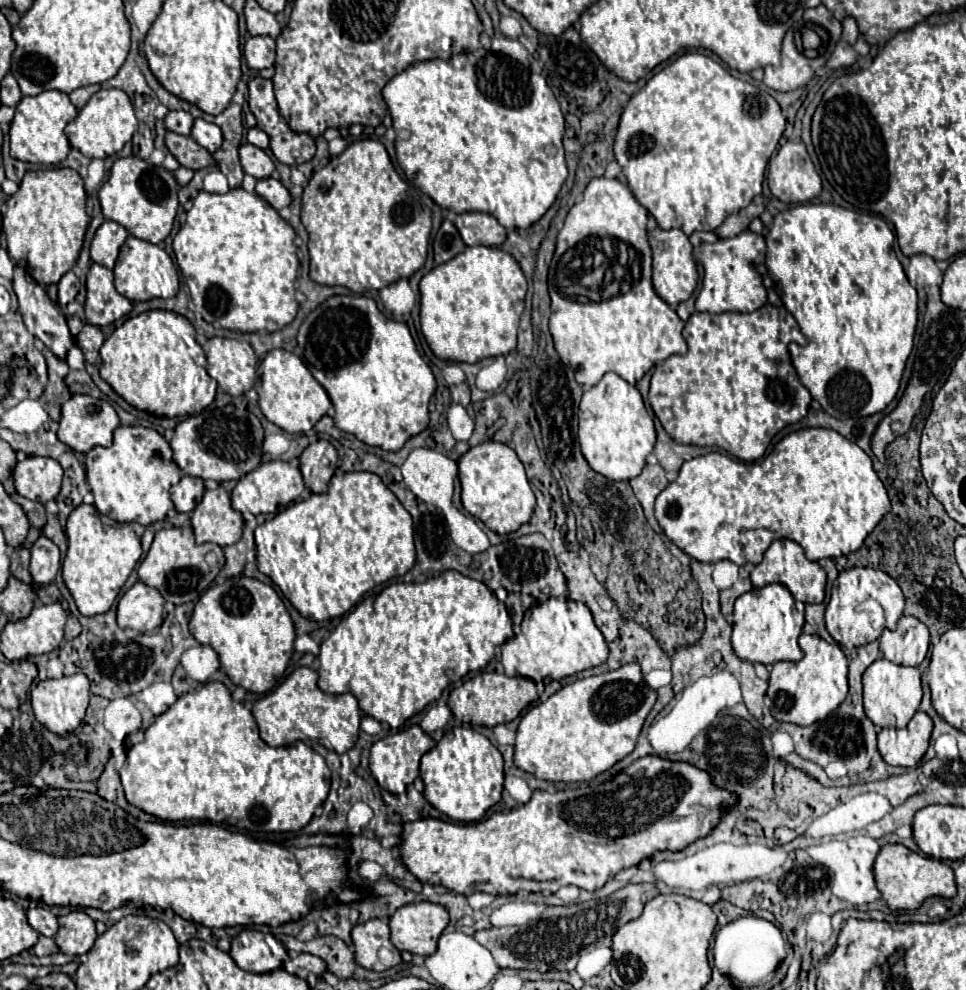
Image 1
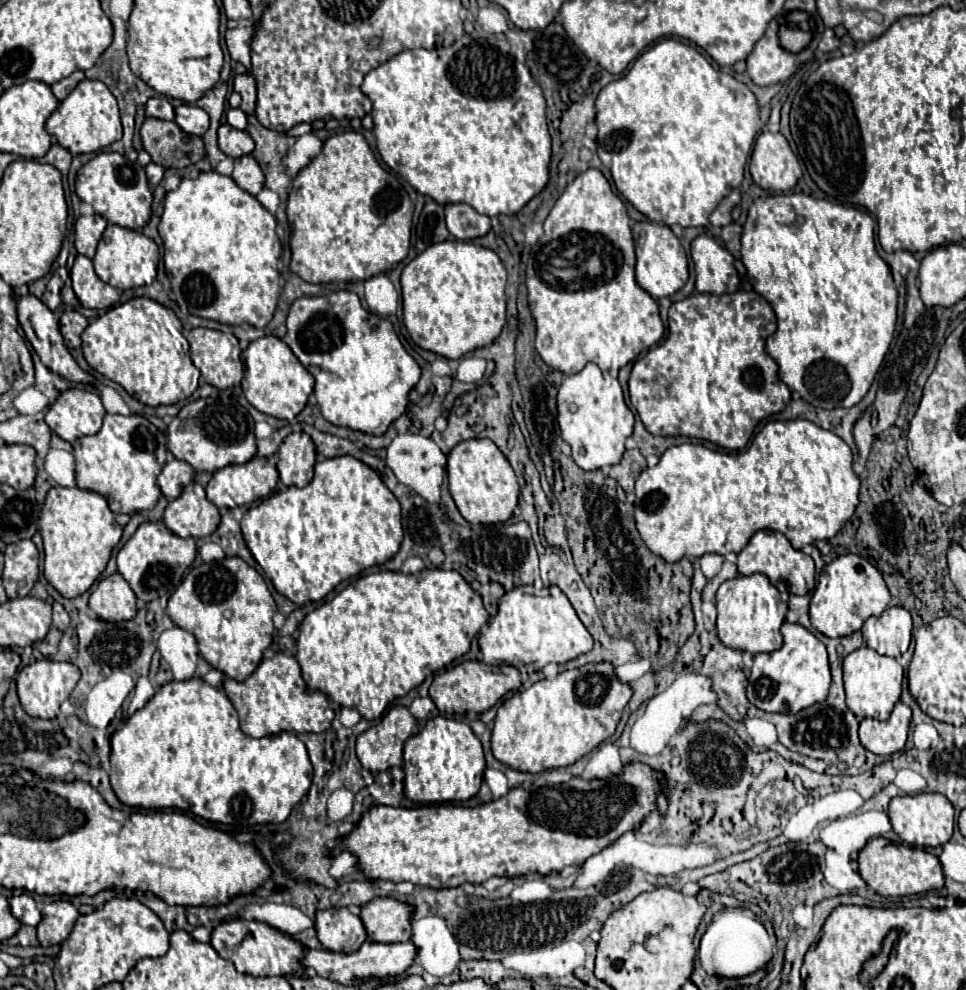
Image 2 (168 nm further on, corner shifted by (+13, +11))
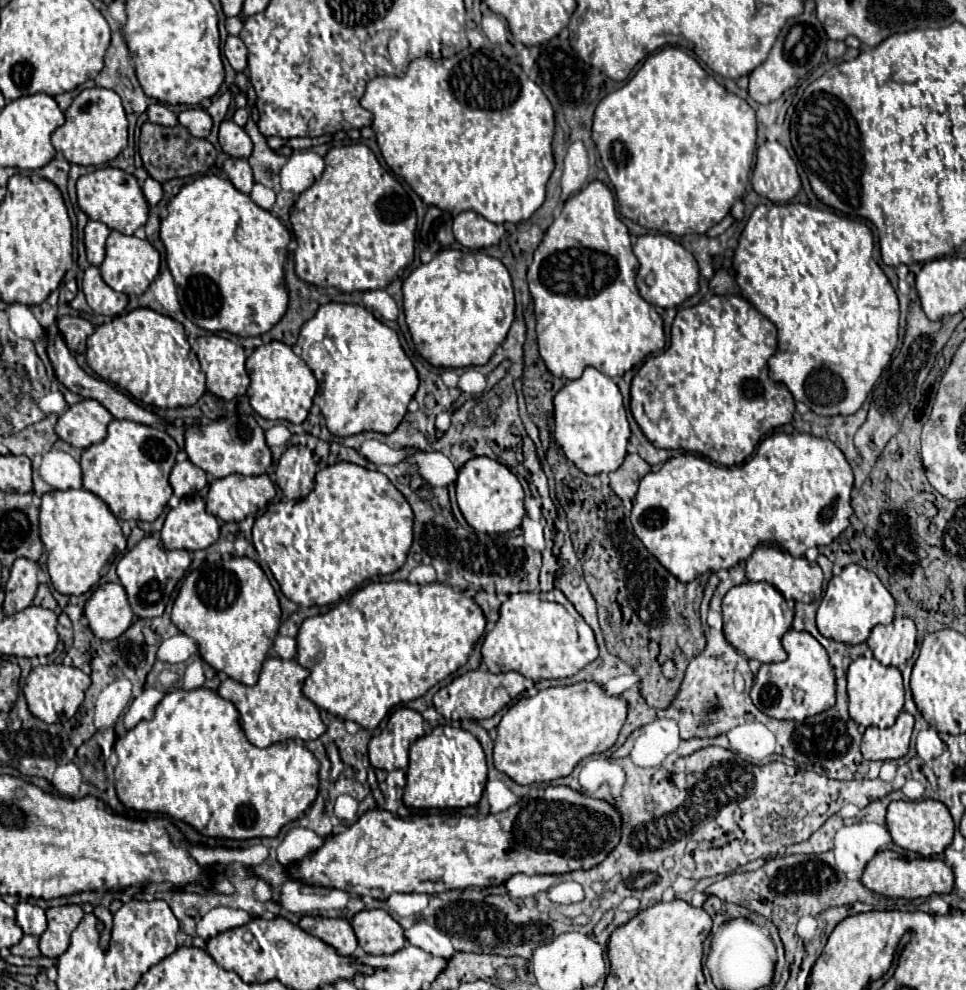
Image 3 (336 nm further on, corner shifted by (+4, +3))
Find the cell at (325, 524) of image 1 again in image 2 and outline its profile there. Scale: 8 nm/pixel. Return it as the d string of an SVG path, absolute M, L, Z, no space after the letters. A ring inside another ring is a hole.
M349 455L315 463L315 477L307 487L273 493L249 509L241 531L275 589L295 605L321 601L341 581L393 559L403 541L399 501L371 467Z

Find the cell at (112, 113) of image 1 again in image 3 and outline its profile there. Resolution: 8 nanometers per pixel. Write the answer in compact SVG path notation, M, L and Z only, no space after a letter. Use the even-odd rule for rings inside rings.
M94 87L80 91L72 105L64 111L66 123L52 135L52 145L64 155L68 163L102 165L112 161L128 145L128 119L120 97L114 91Z

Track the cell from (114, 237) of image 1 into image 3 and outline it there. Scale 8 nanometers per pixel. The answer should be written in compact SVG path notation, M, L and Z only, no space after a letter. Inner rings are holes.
M88 221L84 227L84 245L90 265L100 265L104 261L104 243L110 235L110 229L100 221Z

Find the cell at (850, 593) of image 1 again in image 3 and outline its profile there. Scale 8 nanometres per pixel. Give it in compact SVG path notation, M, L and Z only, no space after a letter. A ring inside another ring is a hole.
M848 565L840 575L832 577L828 589L820 601L816 623L818 631L834 641L842 641L848 645L864 643L874 625L888 625L894 619L894 599L888 589L872 575L872 571L860 565Z

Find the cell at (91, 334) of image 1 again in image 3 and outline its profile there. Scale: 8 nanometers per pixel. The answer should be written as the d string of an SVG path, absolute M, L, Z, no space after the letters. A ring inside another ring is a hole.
M62 317L58 319L58 331L64 337L68 349L72 353L84 353L86 351L86 339L92 335L94 327L90 321L82 317Z

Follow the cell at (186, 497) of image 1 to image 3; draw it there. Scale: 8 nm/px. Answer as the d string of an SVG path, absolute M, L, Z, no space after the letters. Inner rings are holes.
M186 459L174 465L170 473L170 485L176 497L186 497L186 495L194 495L202 491L208 485L208 479L200 467L196 467L192 461Z

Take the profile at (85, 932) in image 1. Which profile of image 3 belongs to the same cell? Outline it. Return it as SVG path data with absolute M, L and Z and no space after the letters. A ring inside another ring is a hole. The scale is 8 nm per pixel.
M62 905L50 907L46 911L48 929L40 937L40 953L44 957L60 957L70 943L70 935L84 917L80 905Z

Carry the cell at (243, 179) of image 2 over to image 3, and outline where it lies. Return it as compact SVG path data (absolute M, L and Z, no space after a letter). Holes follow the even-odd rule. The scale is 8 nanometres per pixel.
M226 157L222 169L226 171L228 179L232 181L232 185L242 191L242 193L250 193L254 179L252 179L252 169L248 165L246 159L234 159L234 157Z

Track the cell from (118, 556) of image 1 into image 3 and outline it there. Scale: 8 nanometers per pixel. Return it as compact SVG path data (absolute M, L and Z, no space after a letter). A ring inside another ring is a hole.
M86 489L50 491L40 503L40 539L48 553L48 573L56 591L64 595L86 593L100 577L104 577L118 555L126 551L126 537L118 519L108 511L106 503Z

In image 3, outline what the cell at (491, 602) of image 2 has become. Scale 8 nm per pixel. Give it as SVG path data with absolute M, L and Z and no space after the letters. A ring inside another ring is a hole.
M484 591L474 595L474 601L480 605L484 617L486 617L486 631L492 631L496 621L498 621L498 611L500 611L500 601L496 599L496 595L488 595Z

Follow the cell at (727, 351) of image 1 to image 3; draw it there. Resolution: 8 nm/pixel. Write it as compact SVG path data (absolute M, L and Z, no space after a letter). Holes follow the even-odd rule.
M710 295L694 307L680 309L672 323L670 347L646 359L630 385L630 411L646 439L660 449L700 453L720 465L742 465L762 435L792 421L794 397L768 377L768 359L776 351L776 327L740 295Z

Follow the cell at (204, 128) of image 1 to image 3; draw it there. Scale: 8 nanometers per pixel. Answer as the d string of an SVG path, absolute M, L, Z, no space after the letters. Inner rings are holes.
M184 109L178 113L178 121L196 137L208 137L212 129L212 119L204 109Z

